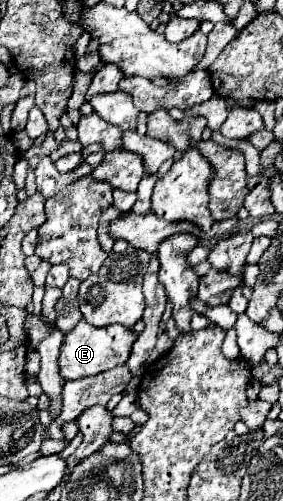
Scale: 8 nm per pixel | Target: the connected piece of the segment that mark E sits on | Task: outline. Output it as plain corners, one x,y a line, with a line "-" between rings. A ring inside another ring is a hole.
82,319
74,327
74,331
66,335
66,339
62,343
60,359
58,359
60,375
64,379
82,379
82,377
90,377
90,375
98,375
98,373
104,373
108,369
114,369
116,365
124,365
136,337
138,335
134,331
130,331
122,325
110,325
110,327
96,329

